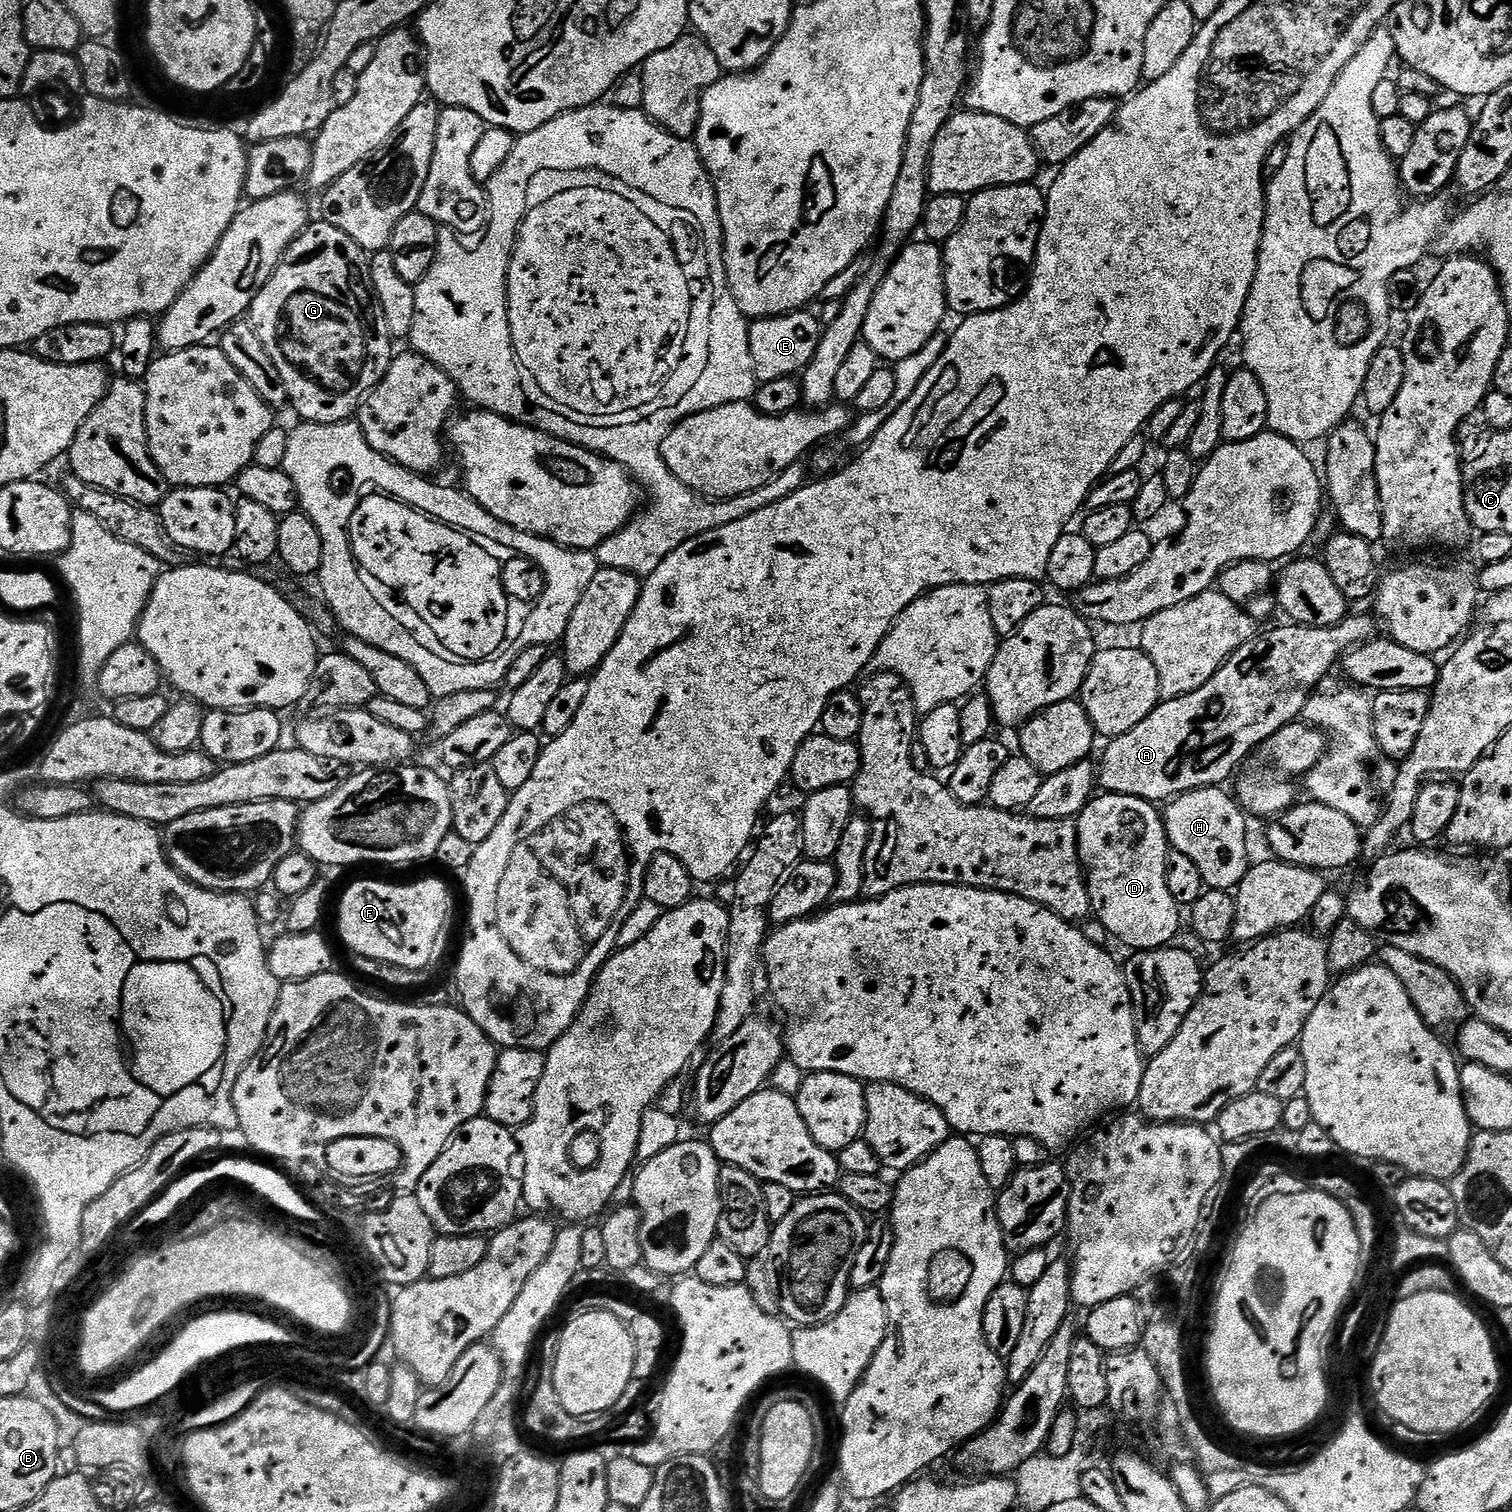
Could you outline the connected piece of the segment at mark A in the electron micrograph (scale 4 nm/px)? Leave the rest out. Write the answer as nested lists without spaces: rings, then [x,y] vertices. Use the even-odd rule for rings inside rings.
[[[1351,614],[1345,616],[1344,621],[1335,624],[1329,628],[1308,628],[1305,624],[1285,623],[1285,628],[1272,628],[1268,633],[1257,634],[1252,637],[1250,642],[1246,642],[1243,646],[1228,659],[1214,674],[1214,678],[1210,678],[1210,682],[1206,682],[1206,686],[1202,686],[1198,690],[1194,690],[1185,696],[1179,696],[1173,700],[1165,700],[1158,705],[1149,716],[1142,718],[1142,722],[1138,722],[1138,726],[1134,726],[1134,730],[1130,730],[1121,736],[1111,737],[1107,741],[1108,749],[1104,752],[1104,757],[1098,760],[1098,784],[1105,793],[1113,796],[1133,796],[1134,798],[1142,798],[1153,802],[1171,801],[1173,798],[1181,796],[1184,792],[1192,792],[1195,788],[1207,788],[1209,786],[1220,786],[1225,782],[1233,779],[1232,771],[1247,758],[1248,755],[1255,753],[1262,742],[1266,742],[1266,738],[1270,738],[1270,734],[1274,734],[1278,730],[1282,730],[1282,726],[1287,724],[1295,724],[1303,717],[1306,702],[1312,697],[1312,693],[1316,691],[1318,685],[1322,681],[1329,679],[1332,667],[1339,665],[1343,657],[1347,656],[1353,648],[1359,648],[1361,644],[1369,644],[1370,641],[1377,639],[1376,624],[1378,628],[1378,620],[1375,615],[1371,616],[1353,616]]]

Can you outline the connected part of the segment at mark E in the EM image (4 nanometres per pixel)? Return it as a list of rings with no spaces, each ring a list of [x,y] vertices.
[[[811,311],[788,312],[784,316],[767,316],[754,320],[748,326],[750,358],[754,362],[754,374],[760,384],[775,380],[787,380],[804,371],[818,350],[822,324]]]

